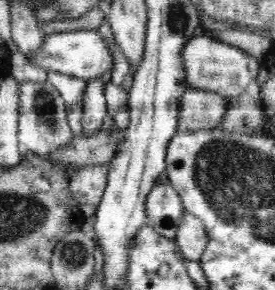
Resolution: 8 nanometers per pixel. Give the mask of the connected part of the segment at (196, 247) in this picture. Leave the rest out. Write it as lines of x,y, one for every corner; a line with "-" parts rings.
184,211
174,240
185,259
200,261
208,241
204,223
193,214

